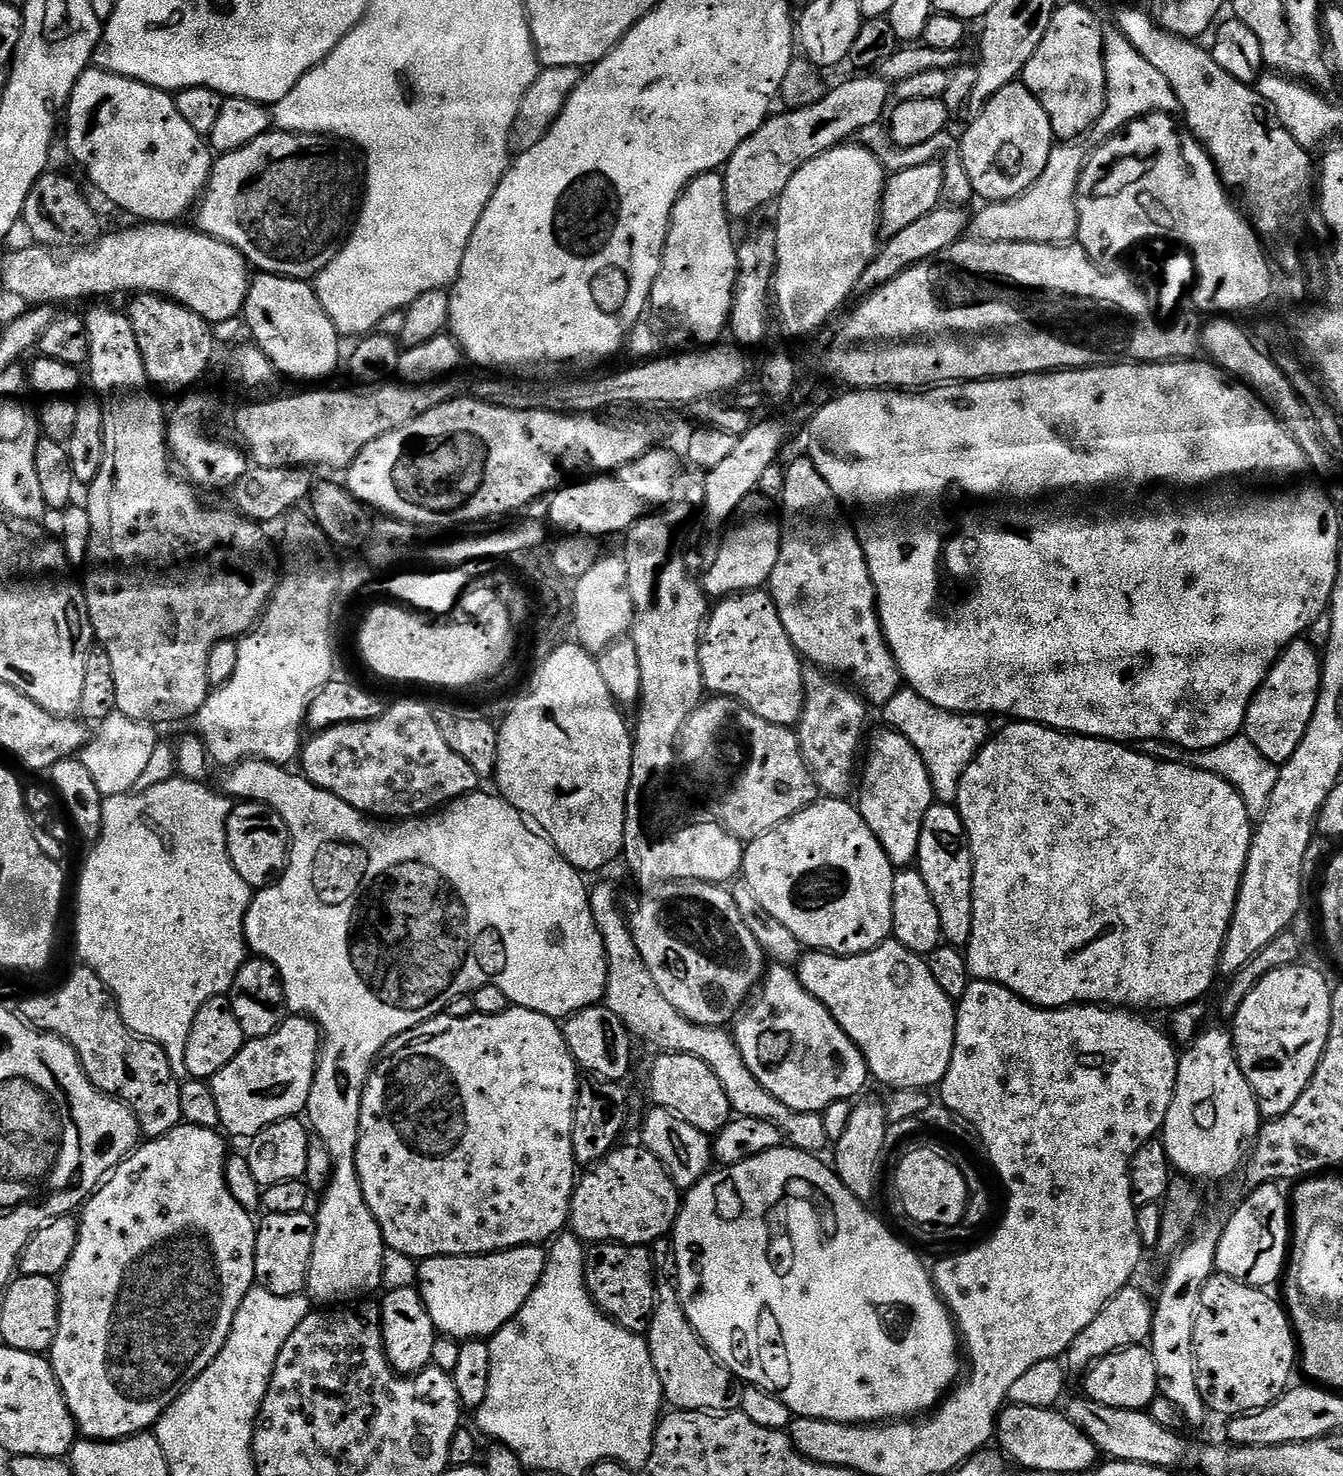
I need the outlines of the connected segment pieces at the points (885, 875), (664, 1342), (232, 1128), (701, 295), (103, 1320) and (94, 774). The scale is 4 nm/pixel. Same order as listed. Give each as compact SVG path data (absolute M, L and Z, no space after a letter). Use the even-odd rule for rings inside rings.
M844 798L817 799L816 803L811 804L808 808L803 808L777 828L772 828L766 834L751 841L744 850L742 869L743 883L748 884L750 890L754 890L754 898L758 898L758 902L762 902L764 909L774 918L778 918L778 922L782 922L782 926L786 926L786 930L790 930L790 934L794 934L794 938L798 938L805 949L830 952L833 956L857 956L863 952L869 952L892 936L892 899L894 898L894 878L897 869L892 866L886 850L882 848L878 838L863 820L857 805L852 802L847 804L848 802Z
M664 1274L656 1277L656 1308L652 1311L652 1321L646 1333L650 1358L658 1378L662 1382L664 1399L673 1409L686 1412L715 1412L729 1407L734 1377L709 1348L700 1341L700 1335L690 1326L680 1305L679 1291L671 1279Z
M299 1014L289 1015L284 1023L278 1026L278 1030L257 1040L248 1040L244 1049L210 1081L214 1102L218 1102L220 1128L229 1137L232 1135L251 1138L258 1135L268 1124L299 1117L308 1106L310 1090L316 1077L316 1066L320 1063L321 1047L322 1033L316 1022Z
M719 171L688 183L672 211L660 272L652 287L651 307L669 312L673 322L684 327L700 346L715 345L729 327L738 270L738 244L732 241L731 223Z
M181 1122L166 1135L141 1143L127 1160L111 1169L107 1179L87 1197L83 1205L84 1213L79 1213L78 1242L66 1270L58 1277L60 1325L50 1349L50 1359L81 1437L90 1440L124 1440L127 1436L147 1433L160 1419L165 1408L180 1397L180 1393L190 1382L194 1382L194 1378L198 1378L198 1374L202 1374L202 1370L206 1370L206 1366L210 1366L210 1362L214 1362L214 1358L218 1358L234 1326L234 1318L238 1314L238 1306L242 1306L242 1298L246 1298L248 1291L256 1284L254 1250L257 1221L253 1213L241 1206L226 1186L226 1151L224 1152L223 1139L225 1137L217 1129L195 1128L193 1124Z
M122 715L111 716L99 721L97 730L84 745L78 759L90 770L90 778L98 786L101 797L126 796L135 789L138 778L147 768L152 768L156 756L157 725L141 720L131 720Z

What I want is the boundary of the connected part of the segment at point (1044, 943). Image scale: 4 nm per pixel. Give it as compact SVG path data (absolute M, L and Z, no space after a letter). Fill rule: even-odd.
M1012 722L1009 728L1004 728L1000 733L993 735L988 743L981 748L980 753L970 762L970 766L962 774L960 785L956 788L954 807L960 813L964 829L970 842L972 851L972 865L974 878L972 879L972 897L974 898L974 926L970 934L970 942L966 945L968 958L968 971L975 979L989 980L1001 984L1015 996L1021 996L1028 1003L1037 1008L1067 1008L1069 1006L1083 1006L1094 1004L1097 1006L1119 1006L1129 1010L1148 1010L1144 1008L1168 1008L1175 1010L1183 1004L1195 1004L1205 999L1204 995L1212 988L1212 983L1218 977L1220 955L1224 949L1224 939L1236 912L1236 899L1240 893L1240 883L1244 877L1244 867L1252 849L1252 834L1254 831L1254 818L1246 810L1246 802L1222 778L1210 774L1206 770L1192 768L1189 764L1171 764L1165 760L1150 758L1145 752L1137 750L1124 742L1114 740L1101 740L1099 736L1077 736L1070 732L1058 732L1055 728L1047 728L1045 724L1029 724L1027 722Z

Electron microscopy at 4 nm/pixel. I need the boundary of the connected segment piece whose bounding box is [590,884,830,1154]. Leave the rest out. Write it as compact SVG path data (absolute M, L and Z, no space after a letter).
M600 884L596 889L591 889L592 917L600 927L604 949L608 955L608 985L604 995L610 1011L625 1024L637 1041L649 1040L665 1053L677 1052L706 1062L706 1066L714 1070L718 1082L722 1082L722 1090L726 1090L726 1098L730 1098L730 1106L736 1116L762 1118L778 1126L781 1137L791 1147L800 1152L823 1153L823 1148L829 1147L830 1141L821 1113L799 1112L790 1110L790 1106L782 1106L782 1102L778 1102L778 1098L774 1098L774 1094L770 1094L770 1090L763 1088L758 1078L750 1074L750 1066L746 1066L736 1045L736 1037L727 1027L711 1028L690 1022L682 1014L678 1014L678 1010L674 1010L674 1006L670 1006L666 998L662 998L646 962L636 949L636 943L632 941L632 929L626 923L625 913L624 916L620 913L615 900L616 888L612 884Z

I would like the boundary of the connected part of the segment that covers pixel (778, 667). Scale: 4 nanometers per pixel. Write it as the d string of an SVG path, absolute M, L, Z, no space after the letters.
M764 590L741 592L739 595L721 599L717 604L720 605L717 608L715 605L711 609L710 615L702 629L702 639L700 642L700 669L702 670L705 689L709 693L712 691L712 694L715 694L717 697L739 702L751 715L762 718L771 724L783 724L785 726L799 725L800 716L804 713L804 673L806 668L802 663L800 653L796 651L796 648L790 642L790 638L782 626L782 620L778 618L778 610L774 606L771 595Z

